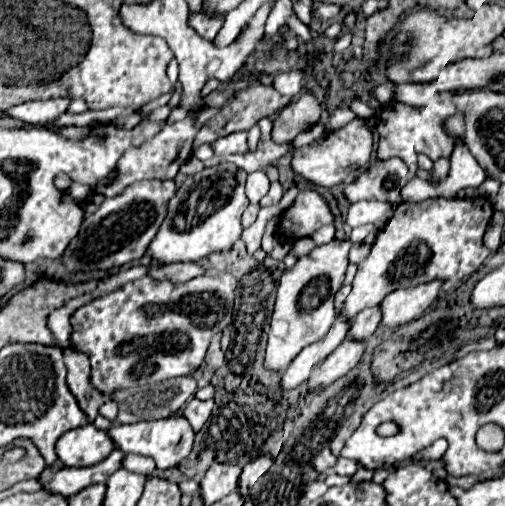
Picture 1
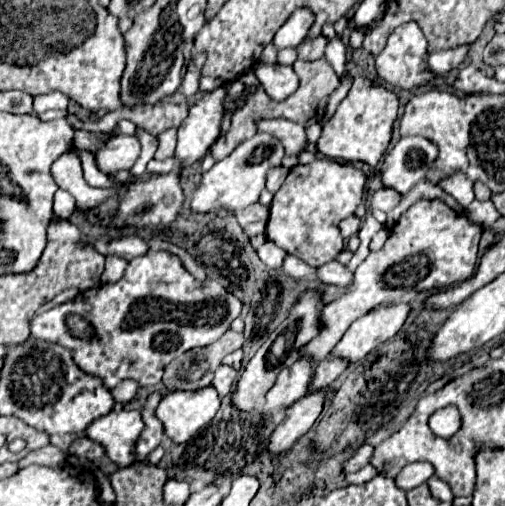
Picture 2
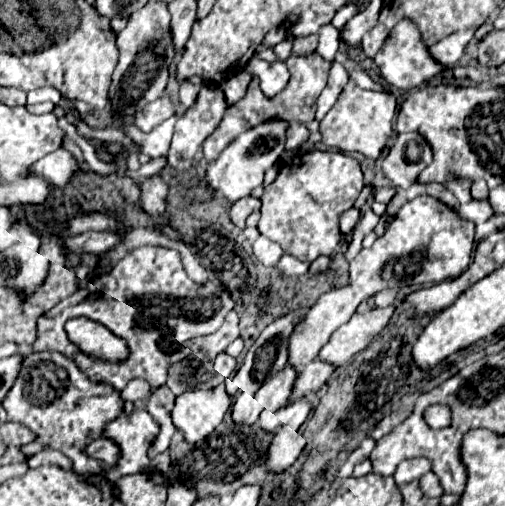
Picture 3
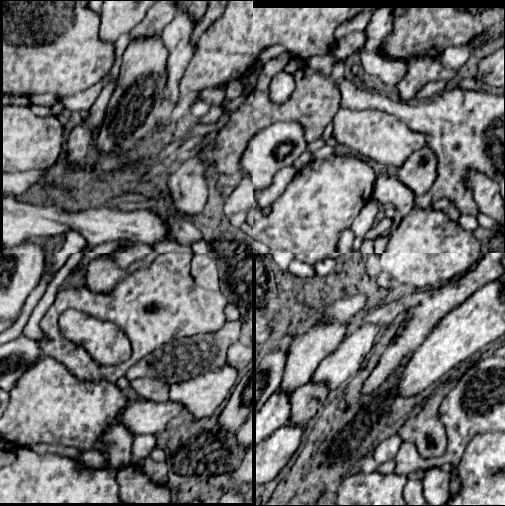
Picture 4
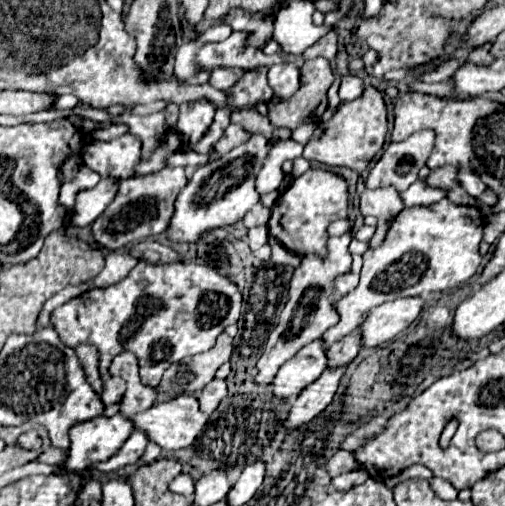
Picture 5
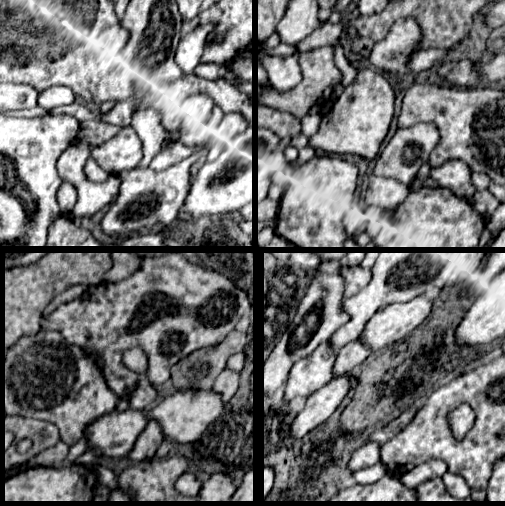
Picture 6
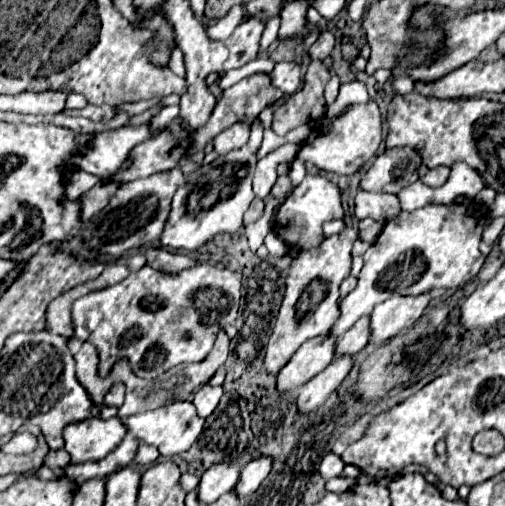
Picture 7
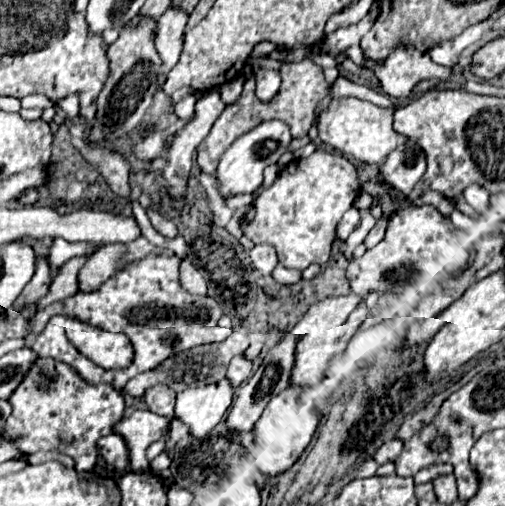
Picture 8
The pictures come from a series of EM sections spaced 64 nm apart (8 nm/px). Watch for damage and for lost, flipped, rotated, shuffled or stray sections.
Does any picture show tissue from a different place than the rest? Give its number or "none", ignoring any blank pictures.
none

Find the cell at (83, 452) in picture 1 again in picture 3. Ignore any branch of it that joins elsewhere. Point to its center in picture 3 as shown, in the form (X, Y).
(134, 433)

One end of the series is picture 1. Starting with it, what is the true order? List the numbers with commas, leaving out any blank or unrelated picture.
1, 7, 5, 6, 2, 3, 8, 4

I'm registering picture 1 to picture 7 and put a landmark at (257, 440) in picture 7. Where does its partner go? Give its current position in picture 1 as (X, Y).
(253, 447)

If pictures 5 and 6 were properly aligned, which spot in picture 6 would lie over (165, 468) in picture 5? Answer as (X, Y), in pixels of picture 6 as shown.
(173, 465)

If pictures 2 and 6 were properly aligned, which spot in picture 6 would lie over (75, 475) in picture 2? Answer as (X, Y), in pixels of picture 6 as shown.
(83, 472)

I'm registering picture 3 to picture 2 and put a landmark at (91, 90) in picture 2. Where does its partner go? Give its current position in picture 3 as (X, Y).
(85, 85)

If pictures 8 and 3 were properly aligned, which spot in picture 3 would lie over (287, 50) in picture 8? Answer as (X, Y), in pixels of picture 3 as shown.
(293, 42)

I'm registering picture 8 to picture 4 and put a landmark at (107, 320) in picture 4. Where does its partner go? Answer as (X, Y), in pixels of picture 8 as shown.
(96, 327)

